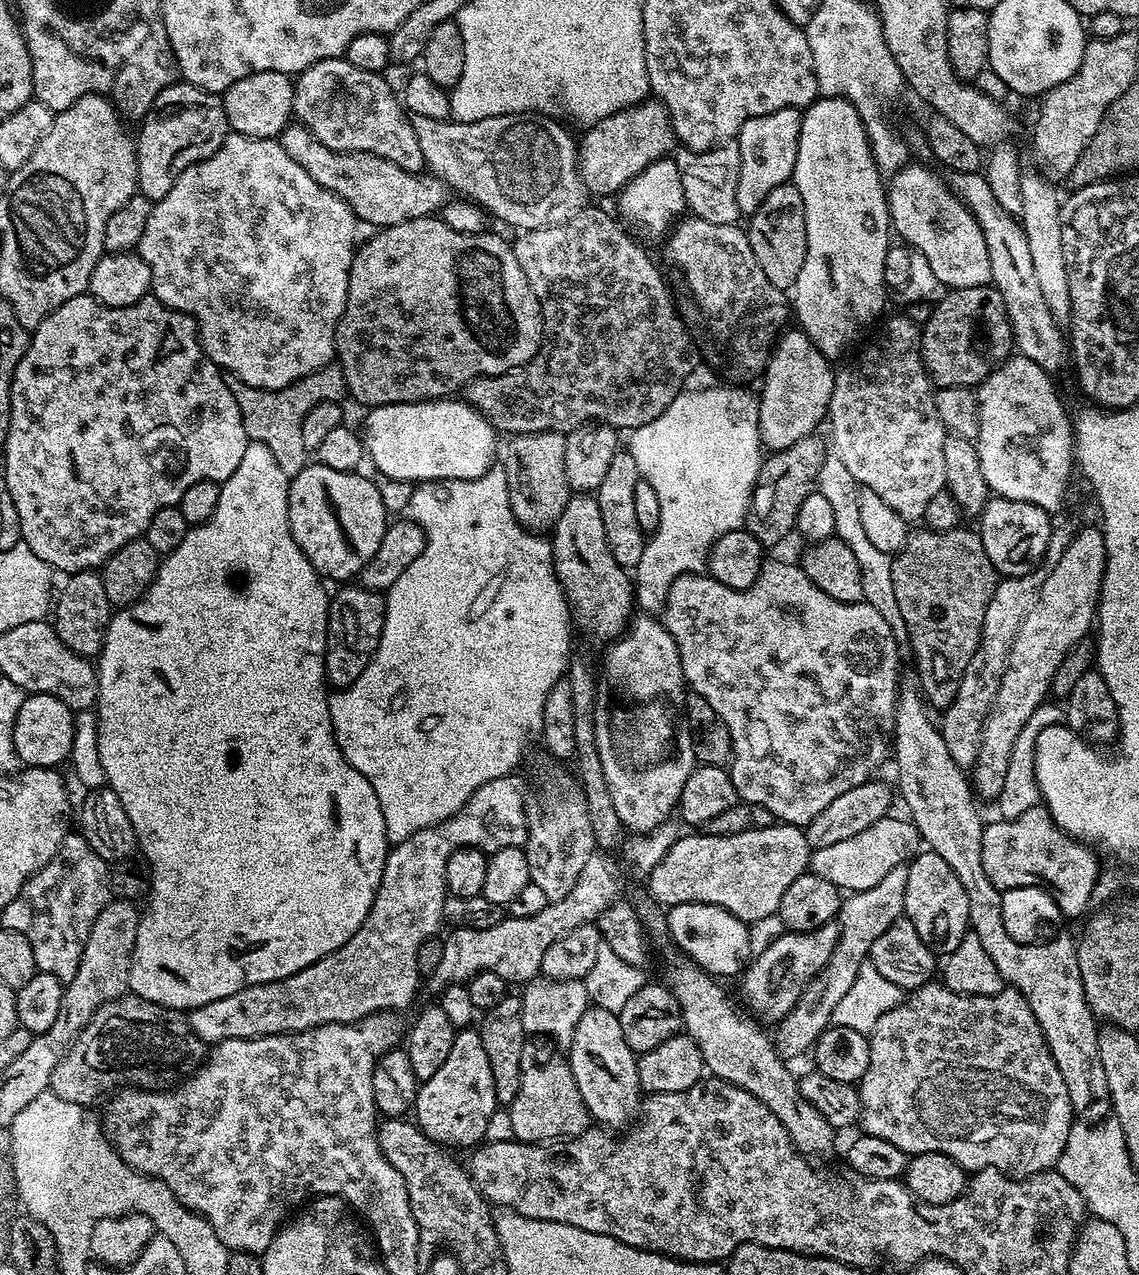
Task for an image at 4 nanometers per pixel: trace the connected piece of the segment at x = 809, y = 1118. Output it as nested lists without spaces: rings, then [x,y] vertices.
[[[672,950],[669,954],[662,980],[678,1000],[683,1031],[702,1050],[705,1069],[715,1079],[725,1080],[754,1094],[782,1122],[794,1147],[805,1156],[812,1158],[815,1152],[830,1151],[834,1135],[832,1124],[826,1122],[826,1118],[817,1108],[810,1106],[810,1102],[806,1102],[800,1093],[797,1073],[792,1073],[784,1065],[787,1064],[785,1057],[776,1051],[773,1037],[769,1033],[767,1036],[755,1024],[755,1019],[747,1020],[732,1005],[731,998],[720,985],[723,983],[679,950]]]

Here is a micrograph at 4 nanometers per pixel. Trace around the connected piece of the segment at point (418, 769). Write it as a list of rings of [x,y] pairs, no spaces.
[[[500,470],[488,473],[485,476],[479,476],[476,480],[426,480],[419,486],[413,487],[412,492],[408,496],[408,512],[407,519],[413,524],[420,525],[424,530],[424,549],[422,554],[418,554],[418,558],[414,558],[414,562],[410,562],[410,566],[406,566],[406,570],[402,570],[402,574],[394,582],[394,586],[388,589],[386,593],[386,611],[384,613],[384,625],[382,626],[382,634],[380,635],[380,645],[376,653],[370,658],[370,662],[362,670],[362,674],[358,674],[358,678],[354,678],[354,682],[346,688],[333,691],[328,698],[330,706],[330,718],[334,726],[334,734],[338,746],[342,750],[342,754],[350,762],[350,766],[354,766],[354,770],[358,770],[366,778],[366,782],[370,782],[370,786],[374,786],[374,794],[378,794],[378,806],[382,806],[382,818],[386,818],[386,834],[388,835],[389,845],[395,846],[406,842],[406,838],[410,838],[410,834],[414,834],[423,828],[429,828],[432,824],[442,822],[446,818],[450,818],[454,814],[458,814],[465,806],[468,800],[476,793],[479,788],[486,782],[494,782],[494,778],[502,778],[503,776],[511,776],[517,771],[516,767],[524,760],[524,751],[528,748],[528,739],[532,735],[539,733],[544,727],[544,707],[546,700],[550,694],[550,690],[560,680],[565,679],[568,671],[568,661],[573,655],[572,648],[572,628],[574,629],[574,620],[570,615],[568,600],[564,596],[564,587],[560,584],[559,578],[556,577],[556,563],[552,561],[552,541],[543,535],[529,532],[523,528],[514,518],[514,514],[510,510],[510,498],[506,494],[506,474]]]

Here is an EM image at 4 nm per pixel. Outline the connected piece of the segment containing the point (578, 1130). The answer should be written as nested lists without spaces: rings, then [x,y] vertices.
[[[563,1055],[525,1063],[520,1089],[506,1111],[513,1137],[522,1144],[555,1142],[582,1134],[590,1127],[588,1107],[578,1094],[578,1082],[574,1082],[572,1067]]]

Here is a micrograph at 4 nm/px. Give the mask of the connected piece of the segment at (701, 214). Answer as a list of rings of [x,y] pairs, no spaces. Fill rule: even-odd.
[[[725,142],[715,148],[707,148],[705,152],[684,150],[681,153],[675,161],[681,172],[687,211],[706,222],[737,223],[742,216],[738,210],[739,143]]]

